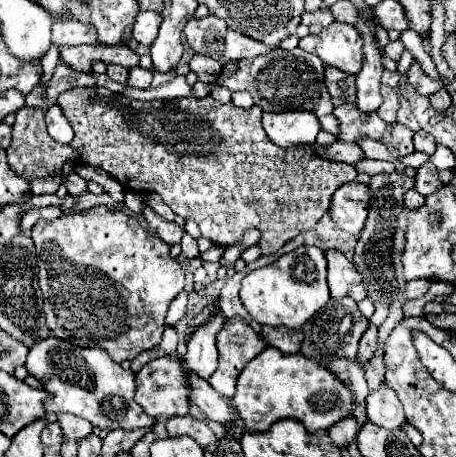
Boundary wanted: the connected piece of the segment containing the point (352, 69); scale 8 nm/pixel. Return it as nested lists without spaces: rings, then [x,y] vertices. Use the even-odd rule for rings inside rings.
[[[333,22],[317,36],[305,36],[299,40],[299,48],[317,54],[323,64],[335,66],[343,72],[357,74],[363,64],[363,40],[361,34],[343,22]]]

